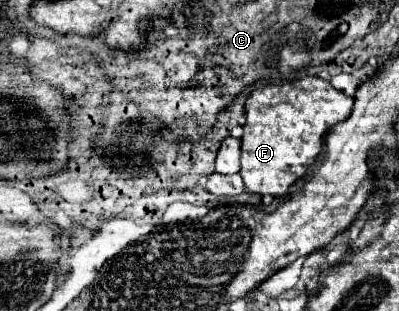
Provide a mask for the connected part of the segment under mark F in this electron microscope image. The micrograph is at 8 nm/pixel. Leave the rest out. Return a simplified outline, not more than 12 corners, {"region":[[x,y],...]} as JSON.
{"region":[[318,76],[246,100],[240,176],[286,196],[354,98]]}

